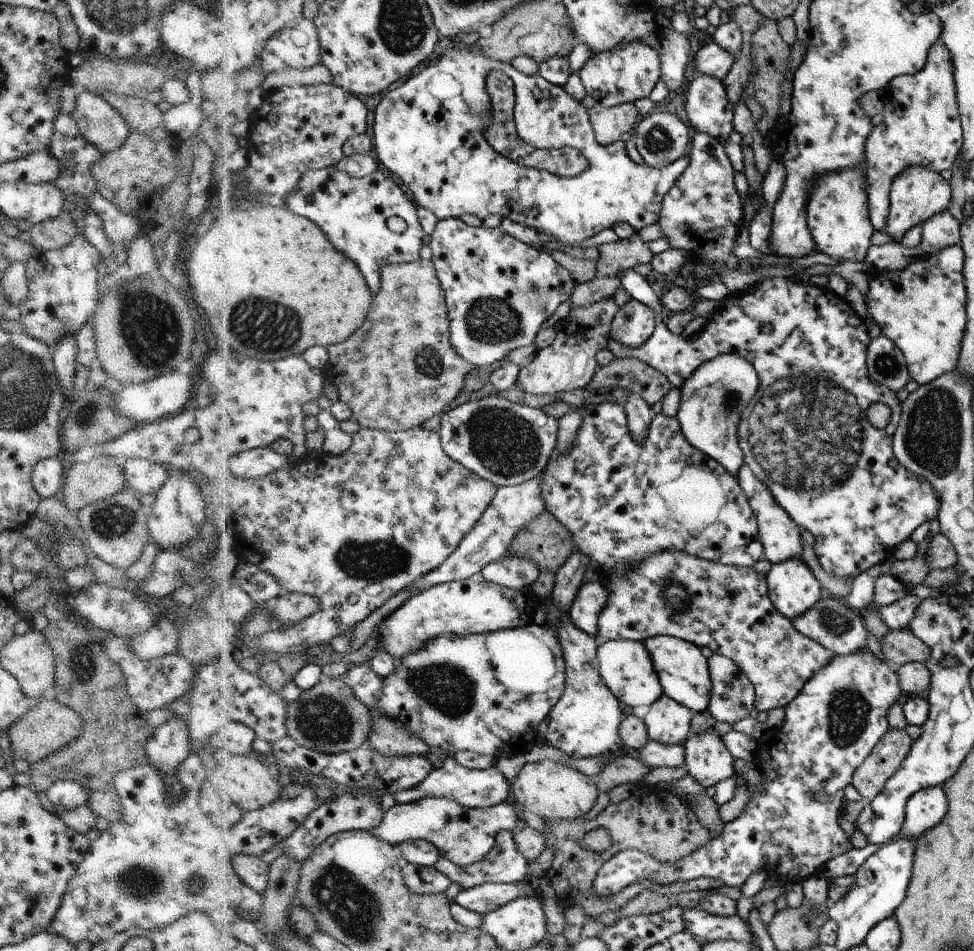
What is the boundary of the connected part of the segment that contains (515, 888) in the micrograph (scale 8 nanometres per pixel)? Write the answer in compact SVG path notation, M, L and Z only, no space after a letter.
M528 882L521 883L483 883L463 892L455 898L454 902L468 911L480 915L494 912L498 908L514 901L522 896L534 895L538 897L539 892L534 891Z

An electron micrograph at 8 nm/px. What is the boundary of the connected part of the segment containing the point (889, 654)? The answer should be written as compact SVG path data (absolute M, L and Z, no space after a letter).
M908 627L890 629L880 642L886 659L901 667L915 661L926 664L931 658L931 648Z

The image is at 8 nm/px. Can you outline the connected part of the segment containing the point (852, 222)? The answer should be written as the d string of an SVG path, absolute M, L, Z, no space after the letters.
M862 164L858 169L831 173L816 182L811 200L807 203L807 226L811 230L817 252L836 258L839 262L862 263L867 257L875 228L870 218L866 176Z

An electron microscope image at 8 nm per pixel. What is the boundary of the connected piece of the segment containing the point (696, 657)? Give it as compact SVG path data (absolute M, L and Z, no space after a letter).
M659 635L644 642L654 660L655 670L662 680L663 694L675 702L682 703L690 711L702 713L708 709L711 701L711 691L714 689L711 682L710 664L704 657L702 648L694 643L684 641L669 635Z

